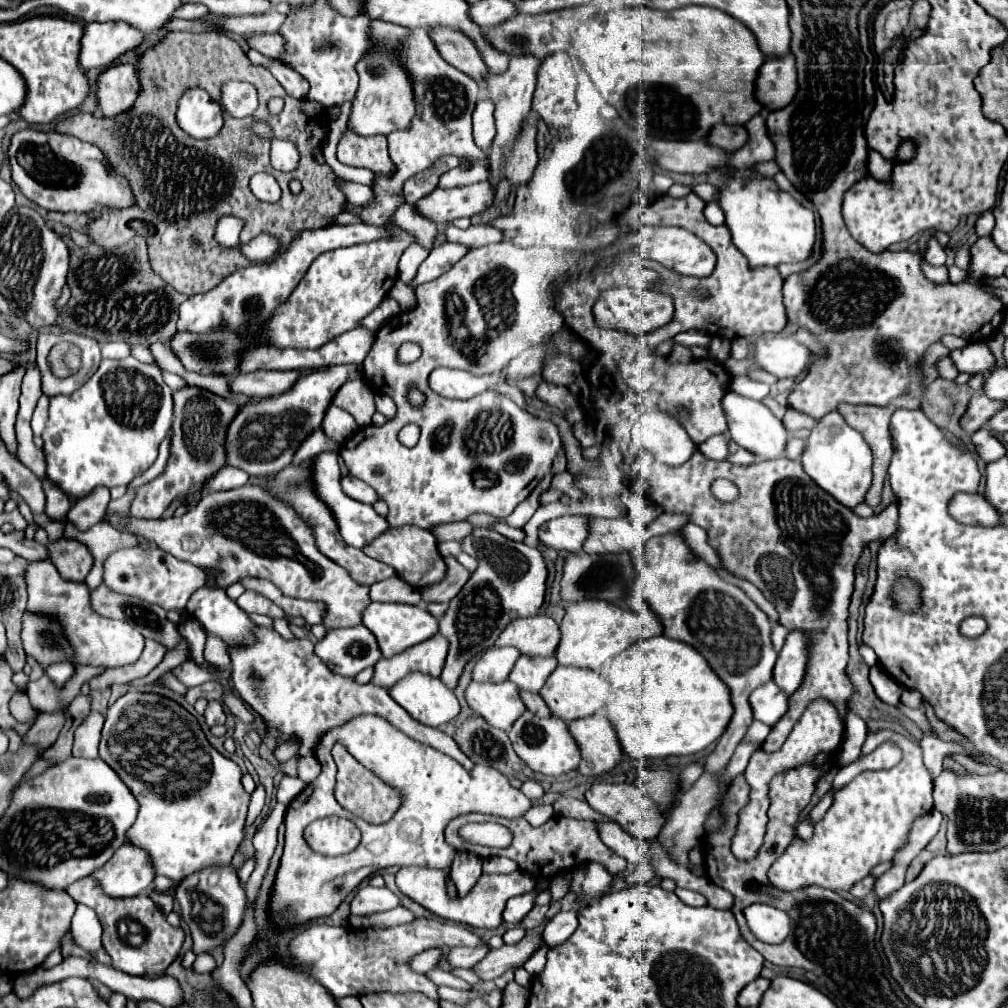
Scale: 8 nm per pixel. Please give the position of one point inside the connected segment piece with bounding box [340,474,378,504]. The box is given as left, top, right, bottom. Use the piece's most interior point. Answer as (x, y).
(355, 488)

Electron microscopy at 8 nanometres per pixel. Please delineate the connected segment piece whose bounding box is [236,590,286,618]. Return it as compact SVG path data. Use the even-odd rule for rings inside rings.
M246 590L238 600L236 604L240 604L240 608L244 612L258 612L258 614L264 614L264 616L270 616L270 618L286 618L286 614L268 598L264 598L262 594L256 594L256 592L250 592Z

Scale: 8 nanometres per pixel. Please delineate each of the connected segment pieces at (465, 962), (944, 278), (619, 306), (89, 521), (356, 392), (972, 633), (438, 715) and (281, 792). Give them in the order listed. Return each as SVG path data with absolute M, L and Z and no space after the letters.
M450 948L446 962L450 966L460 966L460 968L470 968L478 960L486 956L488 948Z
M926 264L926 266L924 266L924 274L926 274L928 280L932 280L932 282L936 284L946 284L949 282L948 269L946 266L933 267Z
M624 286L624 288L612 288L612 290L602 292L594 306L594 314L602 326L628 330L632 334L648 334L670 322L670 318L674 314L674 304L672 304L672 296L662 294L658 290L646 288L646 290L638 292L634 288Z
M104 486L94 488L84 500L82 504L76 504L70 508L66 520L72 522L78 530L88 530L94 524L98 524L106 512L106 506L110 502L110 492Z
M350 380L348 384L344 384L332 398L332 404L354 412L354 418L360 426L372 424L372 414L376 412L374 392L364 384L364 380Z
M978 616L966 618L966 620L962 622L962 626L960 626L960 634L966 636L966 638L976 638L976 636L980 636L984 630L986 630L986 622L984 622L982 618L978 618Z
M422 672L404 676L390 688L390 696L420 724L440 726L452 720L458 710L454 692L442 680Z
M285 775L277 788L277 801L288 806L306 786L307 784L300 779L295 779L295 777Z

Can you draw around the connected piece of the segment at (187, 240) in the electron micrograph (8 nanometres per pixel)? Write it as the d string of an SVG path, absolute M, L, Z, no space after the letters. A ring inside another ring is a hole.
M172 32L140 56L140 62L138 62L136 70L138 70L138 78L140 78L140 94L138 94L134 106L128 112L122 112L114 118L98 118L98 116L80 112L80 114L68 116L68 118L64 118L62 122L56 124L56 132L76 136L76 138L80 138L88 144L96 144L106 154L106 160L112 166L112 170L128 180L128 184L132 188L132 194L134 194L134 204L132 206L128 206L128 208L102 208L100 214L86 226L86 232L88 232L88 236L94 244L98 244L106 250L120 248L120 246L128 244L130 238L134 236L134 232L128 226L132 220L152 224L156 228L156 234L148 238L148 256L150 256L152 270L164 282L174 286L178 292L190 296L190 294L208 292L212 286L220 284L220 280L224 280L224 276L236 272L242 266L250 266L250 260L238 248L228 250L228 248L220 248L216 244L214 226L216 226L216 220L220 216L232 214L232 216L238 216L238 218L244 220L242 244L248 244L258 234L268 232L268 234L276 236L284 248L292 242L292 238L300 230L304 230L304 228L324 228L324 226L332 224L332 218L340 212L340 204L344 204L346 198L340 192L340 188L336 188L336 184L334 184L332 168L328 164L316 166L314 160L312 160L314 146L322 146L322 142L328 134L328 110L326 108L322 108L320 104L310 104L310 100L292 100L292 98L288 98L284 88L280 86L280 82L264 66L254 66L248 60L248 56L242 52L242 48L232 38L222 36L222 34L214 34L214 32L200 32L200 34ZM228 80L242 80L242 82L250 82L252 86L256 86L258 98L260 98L258 110L248 118L238 119L232 118L232 116L224 116L224 126L222 126L220 134L216 134L214 138L196 140L196 138L188 136L176 124L176 102L178 102L178 98L184 94L184 90L188 90L192 86L198 86L202 90L208 90L208 94L212 98L220 100L220 88ZM276 96L282 96L286 100L286 106L280 114L272 116L268 112L266 102L270 102L270 98L276 98ZM254 120L266 120L272 126L276 138L296 142L296 148L300 152L300 162L298 162L296 170L278 172L270 166L270 142L262 140L262 138L256 138L254 134L250 134L246 130L248 124L254 122ZM256 172L268 172L278 180L278 184L282 188L282 198L276 204L260 202L250 192L248 180ZM292 178L298 178L302 182L302 192L300 194L292 194L288 190L288 182ZM192 238L200 238L200 248L198 250L192 250Z

